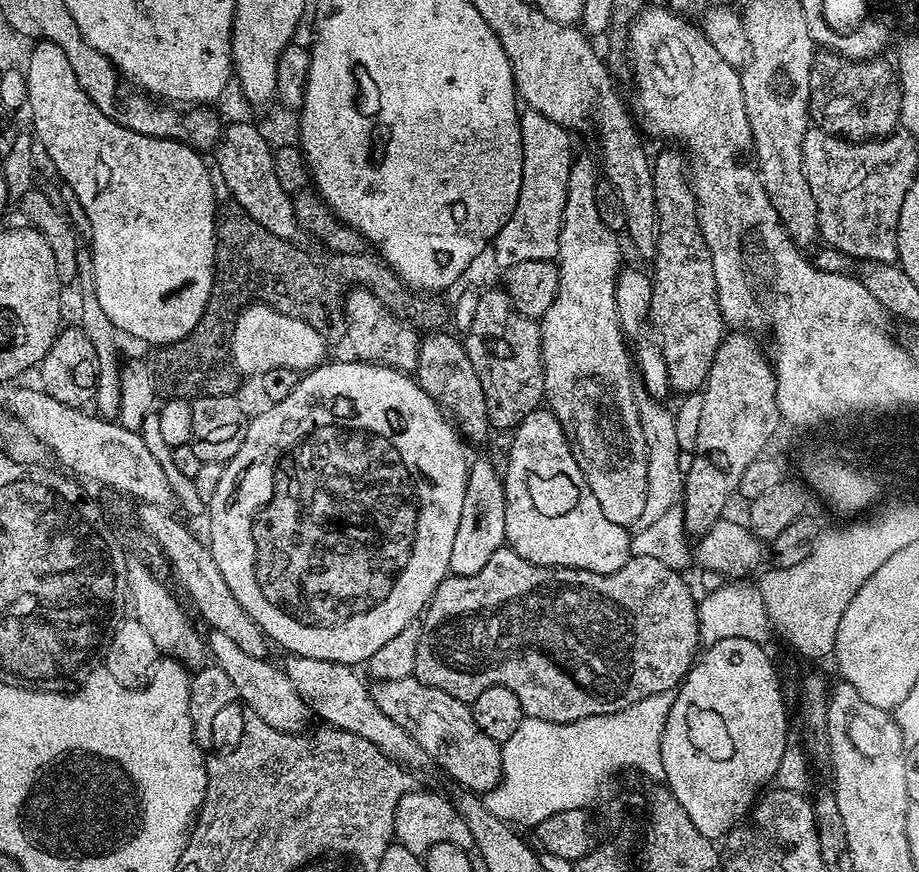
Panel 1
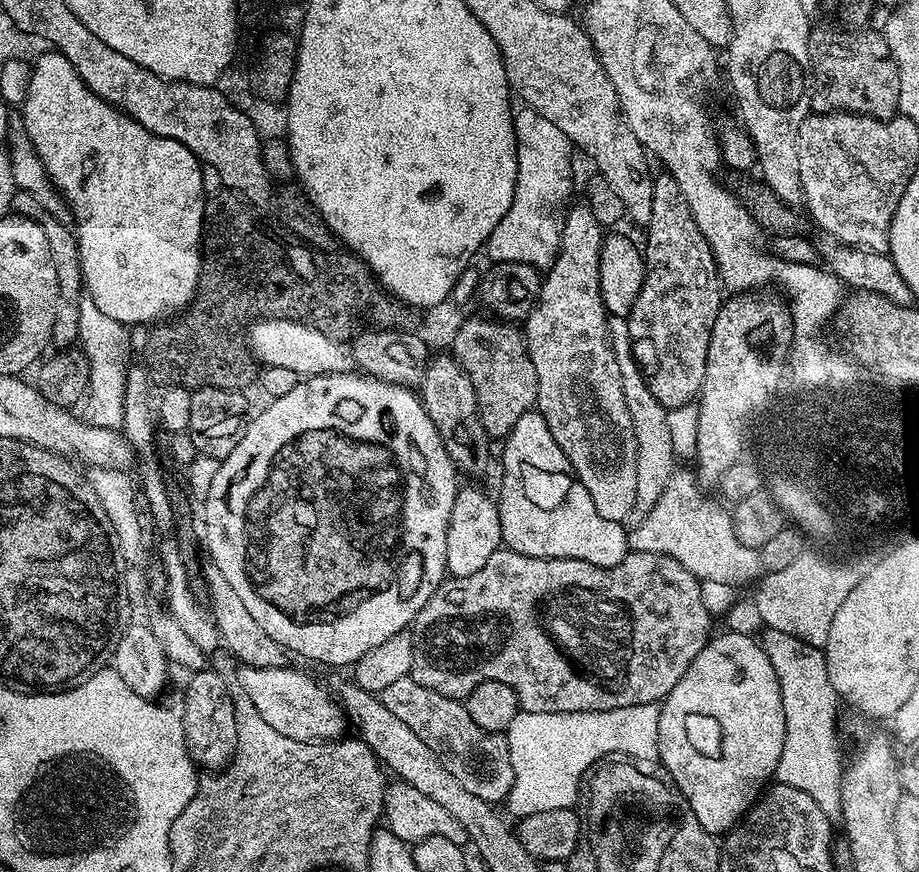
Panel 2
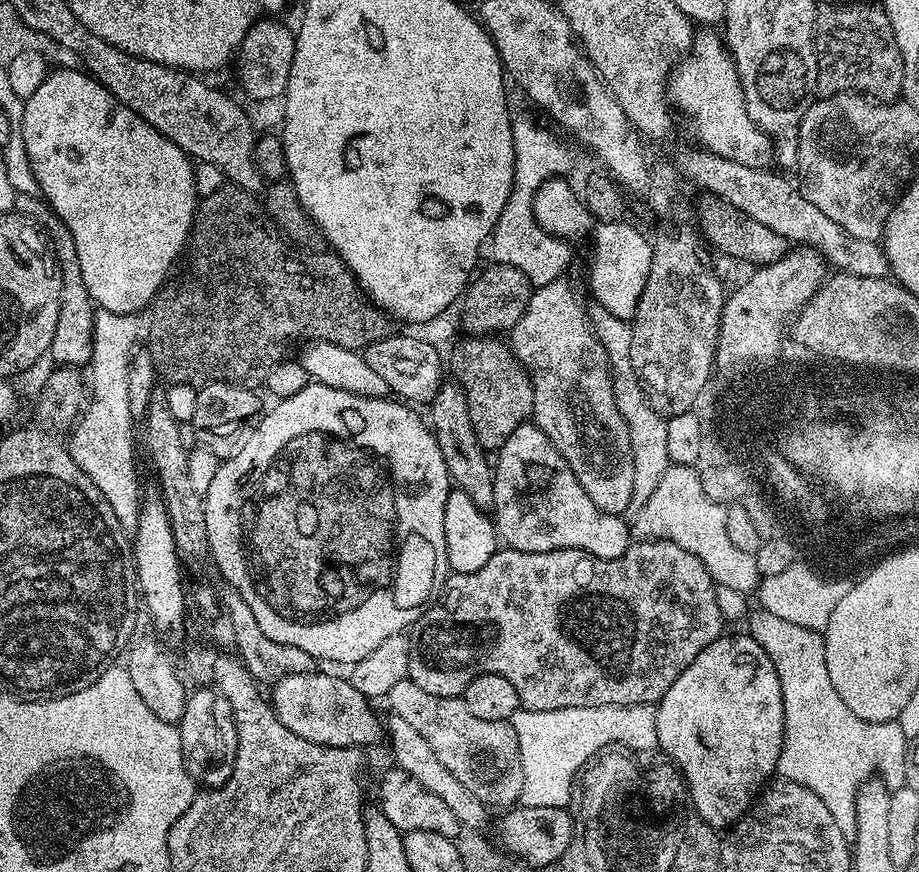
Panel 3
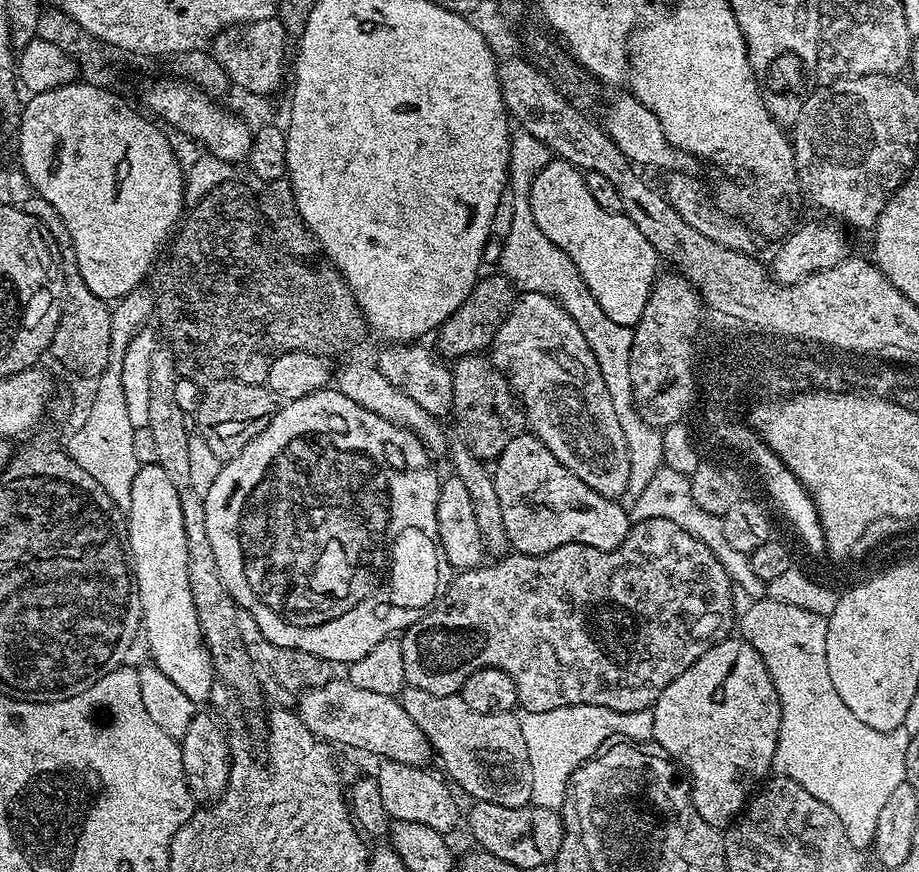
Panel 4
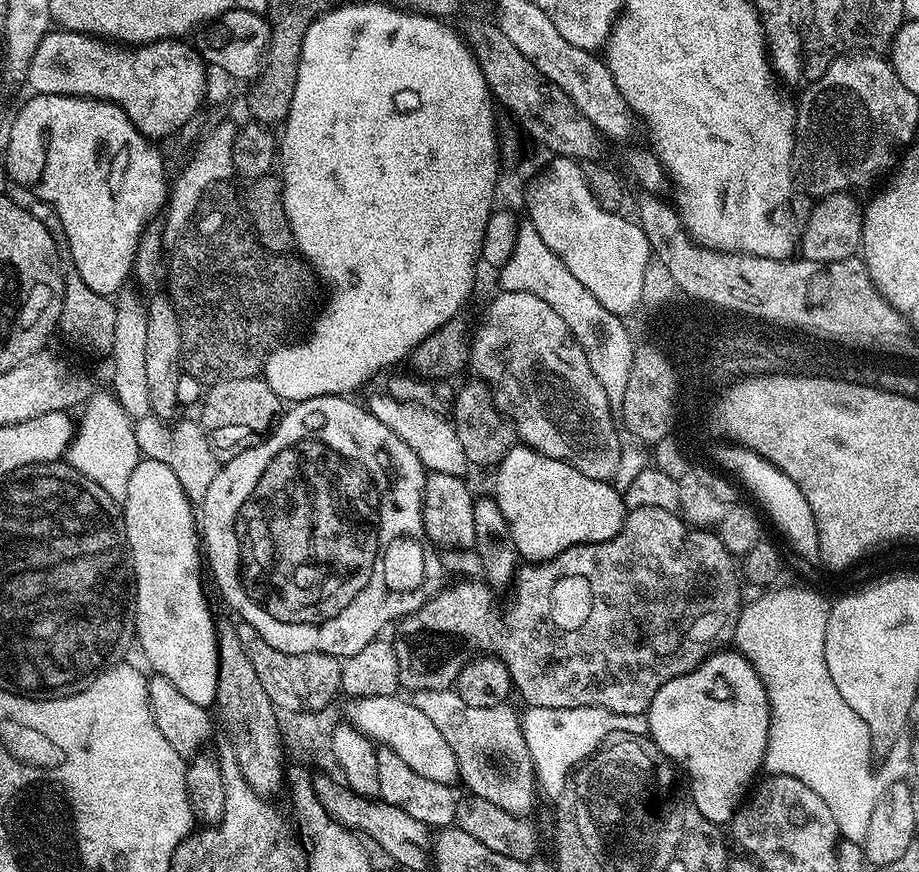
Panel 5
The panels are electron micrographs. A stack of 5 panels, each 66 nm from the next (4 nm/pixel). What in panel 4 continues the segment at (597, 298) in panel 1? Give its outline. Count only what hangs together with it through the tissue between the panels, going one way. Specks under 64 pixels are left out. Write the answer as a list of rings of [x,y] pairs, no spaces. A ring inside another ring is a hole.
[[[520,292],[494,334],[490,359],[495,368],[508,379],[512,395],[518,398],[524,410],[531,435],[539,438],[546,450],[550,450],[550,454],[554,454],[554,458],[558,458],[558,462],[562,462],[570,474],[582,478],[586,486],[608,500],[623,497],[630,476],[630,464],[622,425],[618,423],[618,413],[614,411],[602,370],[598,370],[598,358],[594,358],[594,350],[590,350],[582,330],[578,330],[578,322],[566,314],[562,305],[553,296],[541,292]]]

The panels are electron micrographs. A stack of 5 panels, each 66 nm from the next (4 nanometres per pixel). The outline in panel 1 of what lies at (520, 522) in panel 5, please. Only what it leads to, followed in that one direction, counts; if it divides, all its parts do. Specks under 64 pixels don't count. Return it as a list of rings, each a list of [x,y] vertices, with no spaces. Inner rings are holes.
[[[547,407],[535,408],[522,422],[516,425],[512,432],[512,444],[506,450],[508,465],[503,465],[504,493],[506,494],[506,534],[504,539],[507,547],[518,553],[526,562],[534,562],[538,566],[550,566],[551,568],[577,568],[578,570],[590,570],[594,574],[614,574],[614,570],[622,570],[630,558],[630,532],[625,525],[610,522],[606,514],[602,514],[602,506],[598,506],[598,498],[594,498],[594,490],[586,482],[582,470],[576,461],[576,454],[572,451],[572,445],[568,442],[568,436],[562,430],[558,418]]]

